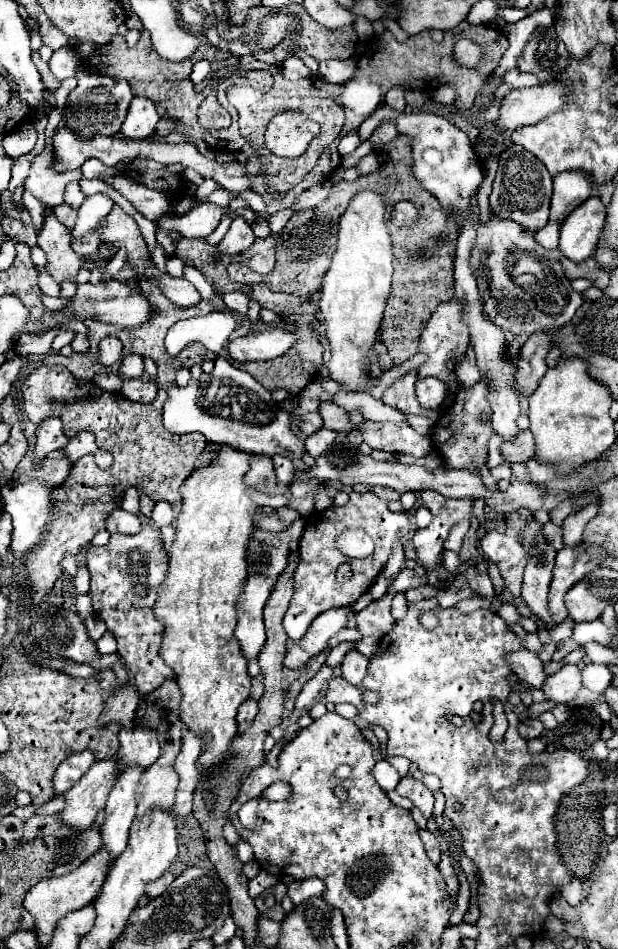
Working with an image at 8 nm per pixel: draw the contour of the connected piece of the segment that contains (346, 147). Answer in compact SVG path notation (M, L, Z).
M350 132L350 134L346 134L344 138L340 138L340 142L338 142L338 152L340 152L340 156L346 156L346 154L352 154L358 146L360 146L360 136L358 136L358 132Z

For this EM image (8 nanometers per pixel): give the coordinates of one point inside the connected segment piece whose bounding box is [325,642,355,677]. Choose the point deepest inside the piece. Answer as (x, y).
(336, 654)

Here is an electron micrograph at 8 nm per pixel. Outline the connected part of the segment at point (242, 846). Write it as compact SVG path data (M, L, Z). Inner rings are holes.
M238 842L236 844L236 852L238 852L238 858L242 864L248 864L248 862L254 862L254 854L252 854L252 846L246 844L246 842Z

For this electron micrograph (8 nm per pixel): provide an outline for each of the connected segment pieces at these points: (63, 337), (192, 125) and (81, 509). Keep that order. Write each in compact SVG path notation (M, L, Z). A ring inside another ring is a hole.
M74 331L61 332L54 338L51 349L54 351L59 351L65 345L70 344L75 335L76 332Z
M144 30L138 44L134 48L128 48L126 46L126 40L124 36L114 36L110 46L114 46L114 52L108 54L106 52L106 46L98 46L94 56L90 60L86 60L88 64L86 66L94 66L96 72L100 74L108 74L108 76L114 76L114 78L120 78L120 80L126 80L130 86L132 86L132 94L134 96L146 96L156 104L158 114L161 118L174 120L180 124L178 132L186 134L188 138L192 140L200 140L198 138L198 118L196 118L196 110L202 102L202 94L196 94L194 88L192 88L192 82L190 82L190 72L192 72L192 64L196 61L206 58L204 52L200 52L194 60L186 60L186 62L168 62L164 60L154 48L152 48L152 42L150 42L150 34Z
M40 366L22 384L24 410L28 418L38 424L48 416L58 416L64 422L66 436L74 436L80 430L90 430L96 436L96 446L110 452L114 462L102 470L96 464L88 464L88 458L80 458L68 478L54 488L54 518L50 522L50 534L42 546L28 560L28 582L34 594L32 604L48 598L50 588L62 572L62 558L66 554L80 554L90 546L94 534L106 526L106 516L120 508L122 494L128 488L138 488L154 502L168 502L172 506L182 504L180 486L194 472L198 456L206 448L204 436L196 434L172 434L162 426L162 408L168 400L166 390L158 390L158 396L150 404L130 402L116 392L98 390L92 382L78 386L72 374L64 366Z

